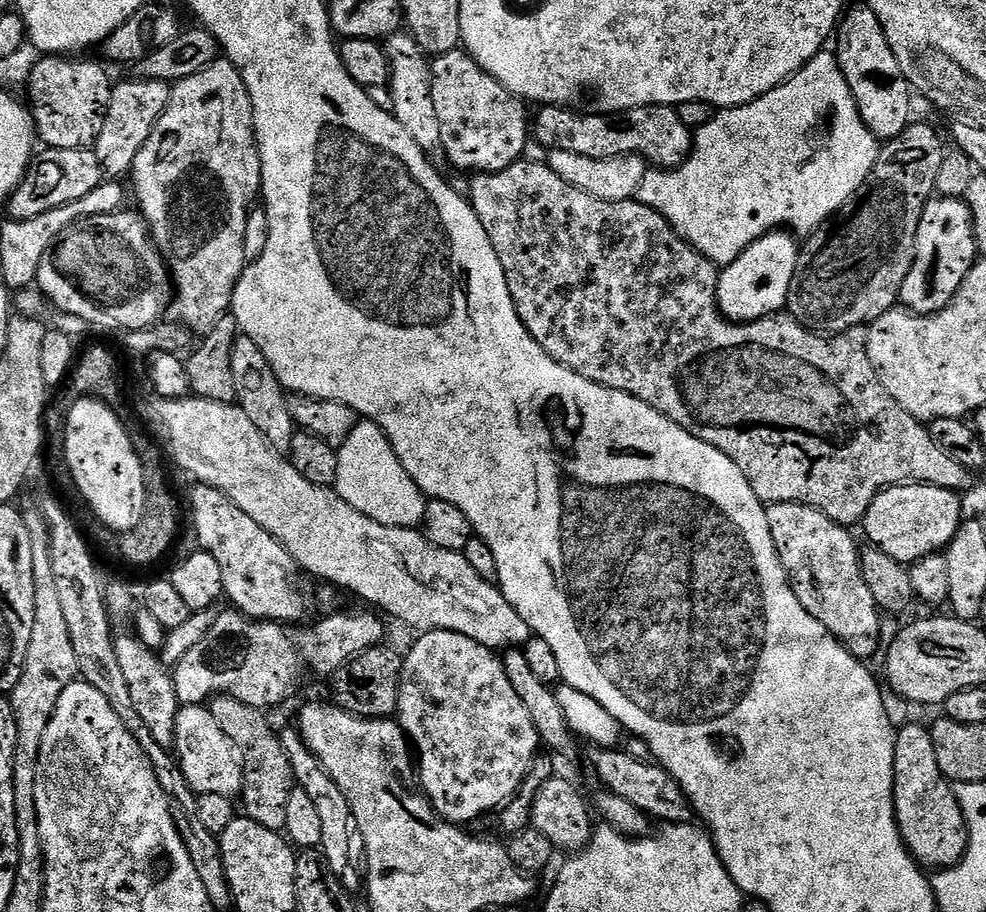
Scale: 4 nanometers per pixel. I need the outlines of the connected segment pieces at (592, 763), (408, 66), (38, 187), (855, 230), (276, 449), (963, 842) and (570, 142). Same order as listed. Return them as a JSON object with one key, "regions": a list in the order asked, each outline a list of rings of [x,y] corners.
{"regions":[[[[591,747],[588,751],[588,764],[600,776],[601,782],[610,794],[621,797],[634,804],[650,818],[658,818],[673,824],[686,824],[693,819],[680,787],[672,780],[667,771],[656,764],[644,764],[632,755],[624,754],[619,749],[602,749]]],[[[408,34],[393,35],[387,41],[386,53],[390,69],[390,89],[392,88],[390,111],[396,117],[396,121],[404,127],[406,134],[410,134],[414,142],[418,142],[420,149],[426,154],[432,154],[432,151],[440,148],[440,127],[438,114],[434,114],[429,61],[425,53],[420,51],[416,41]]],[[[57,148],[47,153],[45,160],[37,159],[28,169],[17,188],[8,197],[7,215],[13,220],[29,220],[38,218],[38,214],[46,214],[55,208],[62,208],[80,198],[86,198],[90,190],[99,188],[102,183],[102,165],[95,151],[75,148],[62,150]]],[[[916,122],[909,123],[902,134],[898,134],[893,140],[887,141],[886,147],[881,151],[876,164],[870,170],[870,174],[866,178],[864,185],[862,185],[835,214],[833,214],[831,220],[827,220],[817,232],[812,233],[811,236],[803,241],[802,247],[799,249],[796,258],[794,278],[790,282],[790,290],[788,291],[786,312],[791,319],[802,325],[802,327],[817,334],[832,334],[828,332],[848,332],[851,328],[860,327],[863,329],[865,326],[872,325],[878,318],[882,318],[885,314],[893,311],[893,309],[897,307],[900,291],[902,290],[902,282],[906,282],[908,265],[912,263],[912,259],[914,258],[918,222],[922,222],[924,207],[936,191],[935,180],[938,178],[938,170],[939,167],[942,166],[945,155],[946,149],[940,145],[939,134],[928,124],[916,124]]],[[[241,335],[233,342],[230,374],[234,376],[238,407],[244,411],[246,418],[250,418],[250,422],[259,430],[260,435],[268,441],[268,446],[273,453],[287,453],[292,447],[294,425],[288,410],[286,392],[280,387],[280,381],[268,365],[267,358],[249,336]]],[[[908,724],[896,734],[894,746],[894,806],[898,836],[904,839],[916,864],[925,869],[953,869],[967,849],[967,828],[955,795],[947,792],[938,770],[931,731],[920,724]]],[[[647,104],[645,108],[632,108],[617,116],[581,114],[559,106],[544,106],[539,111],[534,116],[534,140],[544,150],[569,152],[595,160],[638,156],[660,170],[671,170],[683,164],[692,151],[693,129],[684,125],[684,120],[676,113],[679,111],[675,107],[666,104]]]]}

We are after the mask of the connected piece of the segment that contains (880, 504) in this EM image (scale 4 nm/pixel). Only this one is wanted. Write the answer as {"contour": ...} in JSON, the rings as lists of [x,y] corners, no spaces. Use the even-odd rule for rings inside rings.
{"contour":[[[929,484],[889,488],[880,492],[862,521],[862,529],[868,535],[867,543],[903,566],[943,553],[962,523],[960,504],[956,500],[959,500],[957,493]],[[934,516],[940,516],[940,520]]]}

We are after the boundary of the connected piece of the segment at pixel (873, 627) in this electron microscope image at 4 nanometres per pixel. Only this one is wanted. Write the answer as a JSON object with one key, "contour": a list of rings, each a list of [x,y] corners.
{"contour":[[[769,504],[766,508],[768,525],[772,531],[772,541],[776,547],[776,554],[780,557],[780,564],[788,572],[788,579],[796,590],[802,606],[809,614],[816,617],[853,656],[868,658],[876,652],[880,644],[880,619],[882,613],[876,607],[874,594],[866,590],[866,582],[860,570],[860,552],[852,541],[847,527],[834,523],[824,517],[817,508],[808,504]]]}

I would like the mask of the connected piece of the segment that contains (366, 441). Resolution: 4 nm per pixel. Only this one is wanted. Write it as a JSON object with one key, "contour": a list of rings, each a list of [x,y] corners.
{"contour":[[[371,422],[357,423],[336,455],[334,491],[356,512],[387,528],[416,528],[423,521],[426,497],[406,474],[384,431]]]}

